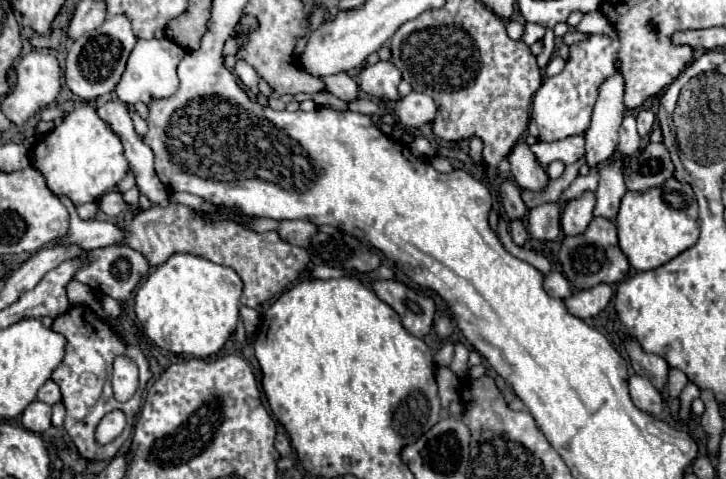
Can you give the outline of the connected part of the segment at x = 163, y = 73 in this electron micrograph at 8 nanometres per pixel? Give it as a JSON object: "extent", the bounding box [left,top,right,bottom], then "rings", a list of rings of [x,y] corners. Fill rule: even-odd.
{"extent":[115,38,185,106],"rings":[[[151,38],[151,40],[137,40],[131,56],[127,60],[127,68],[115,88],[115,94],[121,102],[133,106],[137,102],[151,104],[153,100],[169,98],[179,88],[177,78],[177,64],[185,56],[185,50],[169,38]]]}

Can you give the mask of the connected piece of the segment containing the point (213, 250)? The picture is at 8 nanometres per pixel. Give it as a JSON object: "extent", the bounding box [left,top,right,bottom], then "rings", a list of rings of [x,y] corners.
{"extent":[123,204,309,308],"rings":[[[167,204],[141,210],[133,218],[125,220],[123,228],[129,232],[125,244],[139,250],[151,266],[163,264],[177,252],[187,252],[201,256],[213,264],[233,268],[243,280],[241,304],[249,308],[257,308],[277,298],[285,288],[295,284],[299,272],[309,262],[303,248],[283,242],[277,232],[257,234],[235,222],[205,222],[195,218],[193,210],[183,204]]]}

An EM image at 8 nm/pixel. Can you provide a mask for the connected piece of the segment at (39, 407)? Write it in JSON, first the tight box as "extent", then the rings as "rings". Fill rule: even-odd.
{"extent":[21,400,51,434],"rings":[[[33,400],[25,408],[25,412],[21,416],[21,422],[23,422],[23,426],[27,430],[37,432],[37,434],[49,430],[51,428],[51,406],[49,404],[43,404],[39,400]]]}

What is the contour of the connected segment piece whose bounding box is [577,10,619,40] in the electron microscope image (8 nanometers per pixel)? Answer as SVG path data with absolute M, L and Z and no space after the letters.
M595 10L595 12L589 12L583 16L583 20L577 24L577 30L579 32L591 32L591 34L605 34L609 36L611 40L619 40L617 36L617 30L611 26L611 22L603 16L601 10Z

